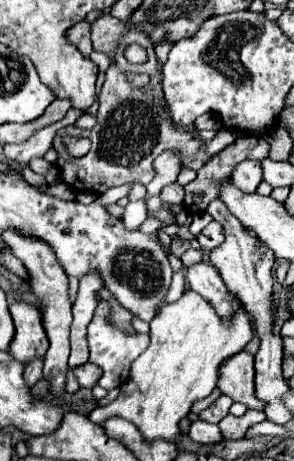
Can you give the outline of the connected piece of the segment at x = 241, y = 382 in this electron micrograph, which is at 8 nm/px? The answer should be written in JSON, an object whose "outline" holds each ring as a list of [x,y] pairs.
{"outline":[[[240,351],[238,355],[232,355],[232,359],[224,361],[220,367],[218,389],[222,395],[244,403],[248,409],[264,409],[264,403],[256,397],[254,391],[254,357],[246,351]]]}

